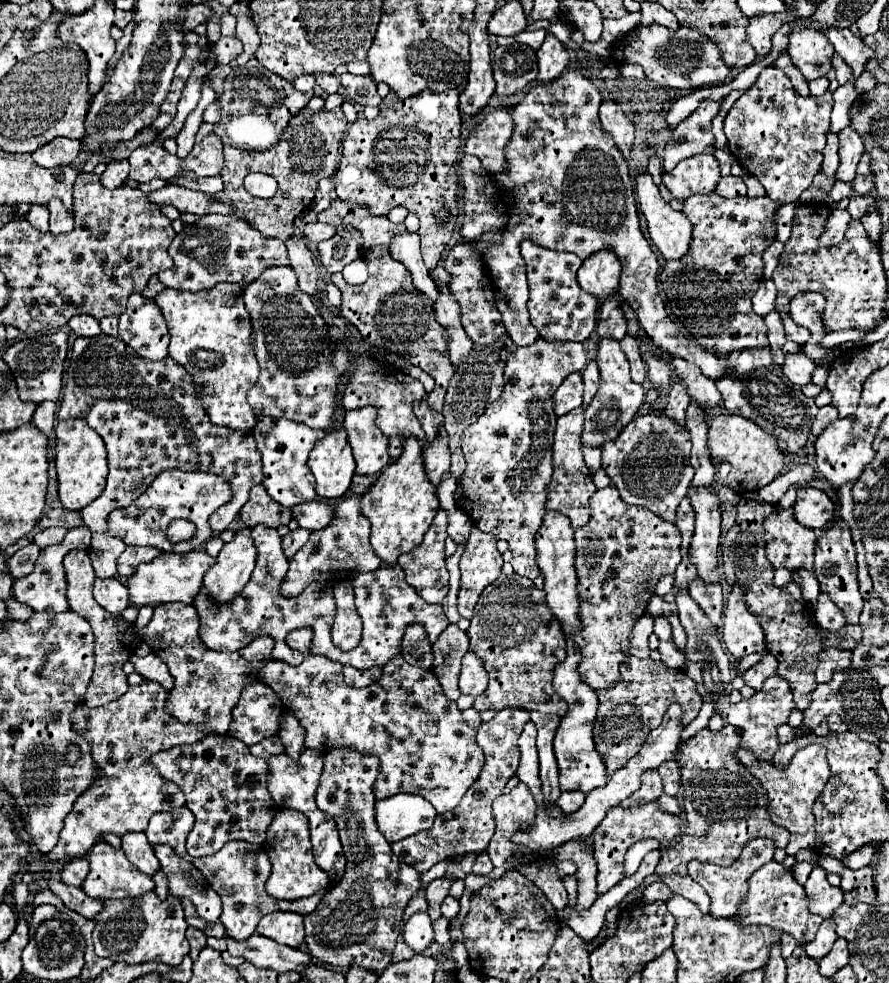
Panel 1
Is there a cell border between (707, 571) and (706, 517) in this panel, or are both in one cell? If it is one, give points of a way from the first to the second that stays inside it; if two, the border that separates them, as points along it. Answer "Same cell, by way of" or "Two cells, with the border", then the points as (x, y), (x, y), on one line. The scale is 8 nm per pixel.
Same cell, by way of (710, 551)

